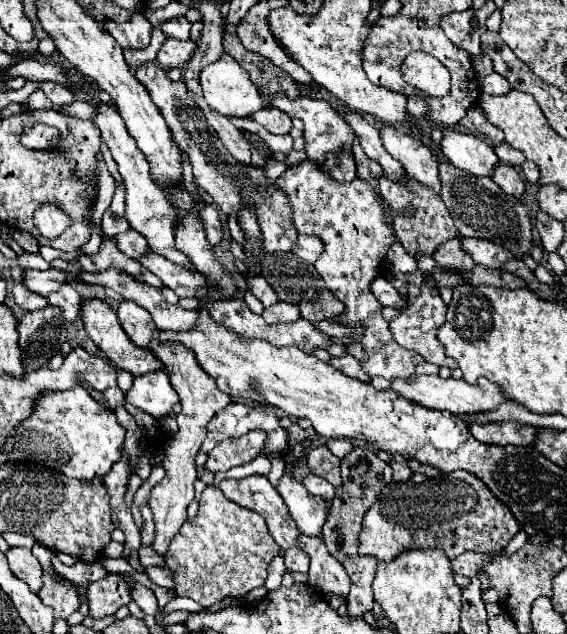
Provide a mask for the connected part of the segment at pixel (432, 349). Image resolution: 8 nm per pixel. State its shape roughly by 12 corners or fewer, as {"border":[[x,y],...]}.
{"border":[[428,282],[408,286],[408,310],[390,320],[394,340],[426,362],[444,356],[436,330],[446,304]]}

